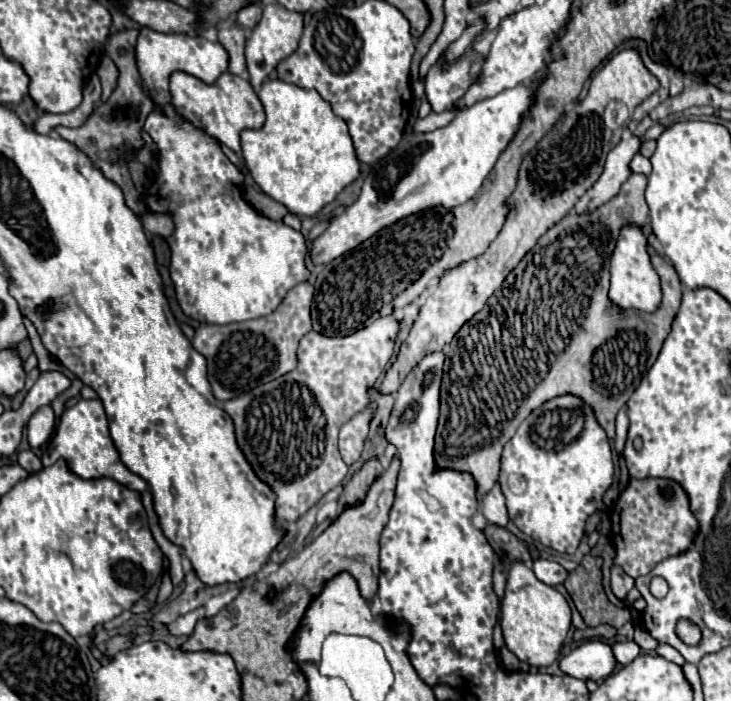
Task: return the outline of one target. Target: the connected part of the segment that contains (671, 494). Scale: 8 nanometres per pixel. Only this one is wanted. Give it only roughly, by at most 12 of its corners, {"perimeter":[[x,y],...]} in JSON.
{"perimeter":[[664,478],[616,500],[614,564],[632,578],[688,550],[698,522]]}

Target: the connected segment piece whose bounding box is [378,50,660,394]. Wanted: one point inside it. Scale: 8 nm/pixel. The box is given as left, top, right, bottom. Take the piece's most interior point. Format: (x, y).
(556, 173)

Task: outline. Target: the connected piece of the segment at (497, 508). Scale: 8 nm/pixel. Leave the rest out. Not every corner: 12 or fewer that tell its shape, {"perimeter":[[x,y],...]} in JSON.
{"perimeter":[[498,482],[480,508],[488,522],[506,526],[508,514]]}

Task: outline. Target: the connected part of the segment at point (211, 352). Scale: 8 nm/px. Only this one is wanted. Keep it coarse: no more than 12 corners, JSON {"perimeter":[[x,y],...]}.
{"perimeter":[[312,284],[270,316],[200,324],[216,400],[294,370],[312,330]]}

